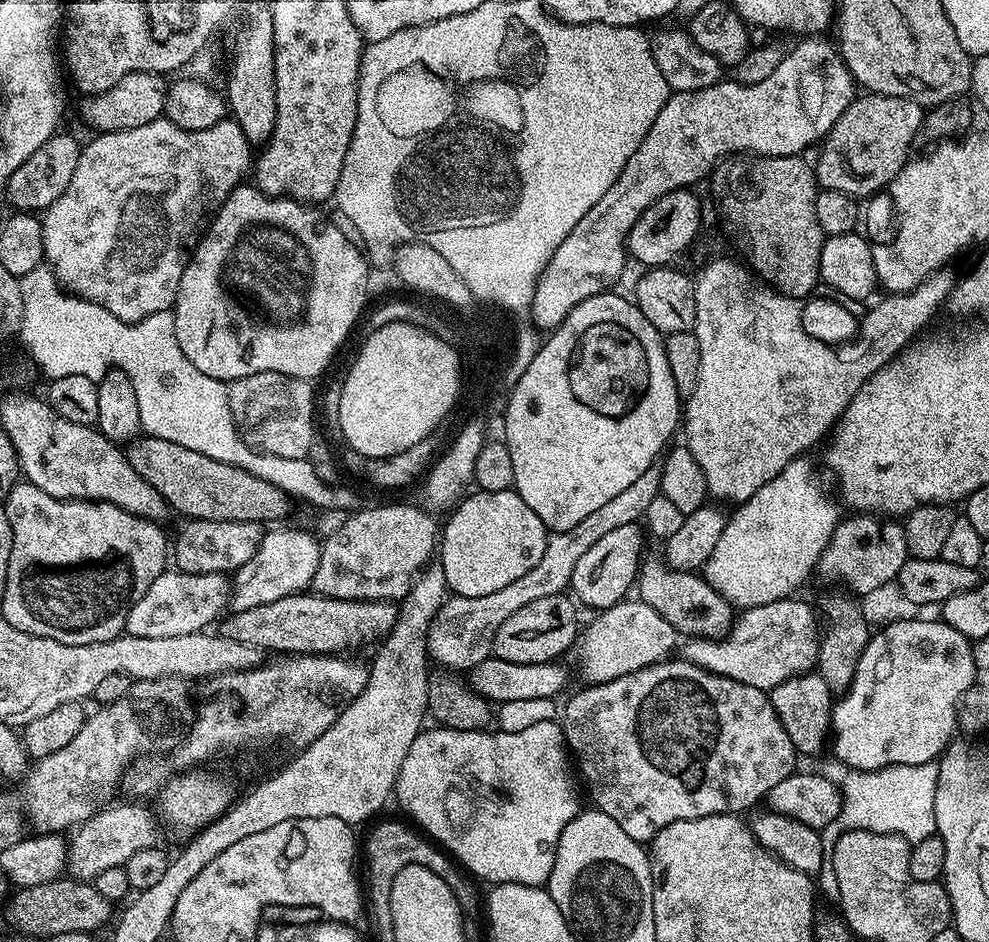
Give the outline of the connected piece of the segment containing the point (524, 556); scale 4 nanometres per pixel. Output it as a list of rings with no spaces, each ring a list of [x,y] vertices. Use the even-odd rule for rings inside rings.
[[[514,490],[473,491],[449,516],[438,540],[438,561],[445,571],[447,587],[457,596],[482,598],[510,586],[514,578],[522,578],[530,566],[538,563],[548,545],[549,529]]]

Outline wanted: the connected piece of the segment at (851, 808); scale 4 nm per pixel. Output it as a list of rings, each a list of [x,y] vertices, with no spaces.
[[[895,764],[879,768],[873,772],[857,772],[848,770],[843,773],[844,782],[839,785],[841,794],[841,812],[838,824],[841,829],[856,829],[858,831],[874,831],[882,835],[898,835],[907,840],[910,845],[922,842],[922,838],[936,832],[934,818],[934,794],[938,786],[938,770],[932,770],[930,764]]]

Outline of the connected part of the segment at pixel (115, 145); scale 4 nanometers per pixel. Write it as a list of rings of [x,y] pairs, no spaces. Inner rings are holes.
[[[163,118],[150,122],[146,126],[138,126],[134,130],[122,130],[121,132],[101,132],[93,135],[89,144],[83,145],[78,158],[78,170],[74,170],[74,178],[70,178],[70,186],[43,213],[42,223],[44,226],[44,258],[50,265],[52,273],[57,280],[64,285],[73,296],[81,296],[110,310],[114,318],[118,318],[127,324],[136,324],[140,320],[150,318],[150,314],[169,311],[176,303],[178,286],[182,282],[184,268],[192,258],[192,250],[200,243],[201,236],[208,230],[213,216],[224,205],[226,198],[231,194],[234,186],[241,183],[240,180],[240,144],[245,143],[242,130],[238,122],[226,118],[210,130],[182,130],[174,126],[170,121]]]

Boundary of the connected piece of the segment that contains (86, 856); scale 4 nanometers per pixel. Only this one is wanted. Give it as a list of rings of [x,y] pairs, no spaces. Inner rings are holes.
[[[113,803],[111,806],[105,806],[75,829],[73,833],[75,836],[68,844],[68,867],[66,869],[73,879],[95,881],[96,876],[102,874],[102,870],[110,870],[111,868],[118,868],[124,865],[130,858],[130,854],[138,854],[138,850],[143,848],[157,847],[159,840],[156,839],[159,838],[160,832],[156,829],[155,818],[140,805],[143,803],[128,803],[132,804]]]

